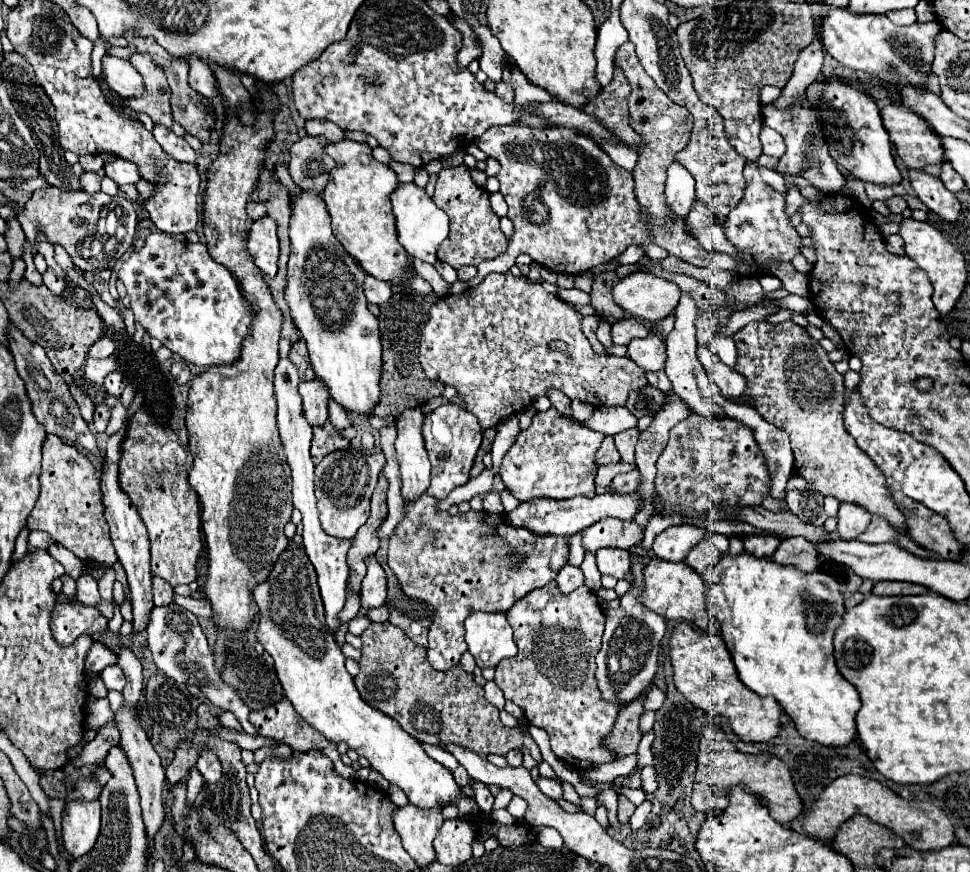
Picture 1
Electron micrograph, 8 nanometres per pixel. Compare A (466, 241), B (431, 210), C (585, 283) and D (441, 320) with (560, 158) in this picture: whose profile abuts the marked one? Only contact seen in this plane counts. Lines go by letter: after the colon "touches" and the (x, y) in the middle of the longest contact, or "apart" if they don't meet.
A: touches (495, 257)
B: apart
C: touches (582, 272)
D: touches (487, 275)

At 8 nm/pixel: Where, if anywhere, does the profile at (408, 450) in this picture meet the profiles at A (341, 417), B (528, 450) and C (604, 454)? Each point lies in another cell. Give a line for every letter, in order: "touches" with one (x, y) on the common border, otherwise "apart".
A: apart
B: apart
C: apart

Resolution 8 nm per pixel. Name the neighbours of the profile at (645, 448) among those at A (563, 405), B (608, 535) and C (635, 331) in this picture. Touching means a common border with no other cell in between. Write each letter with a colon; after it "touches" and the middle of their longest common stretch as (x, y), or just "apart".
A: apart
B: touches (638, 524)
C: apart

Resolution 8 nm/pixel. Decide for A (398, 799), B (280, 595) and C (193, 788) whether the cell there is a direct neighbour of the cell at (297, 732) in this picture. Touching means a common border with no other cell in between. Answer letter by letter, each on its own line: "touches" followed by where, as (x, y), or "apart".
A: apart
B: touches (308, 722)
C: apart

